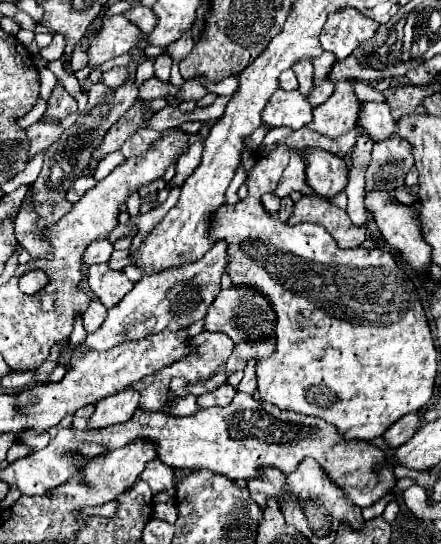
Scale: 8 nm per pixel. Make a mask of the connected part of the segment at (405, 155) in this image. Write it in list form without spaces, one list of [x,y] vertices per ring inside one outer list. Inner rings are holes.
[[[398,134],[376,142],[372,148],[372,162],[366,170],[366,192],[396,190],[404,186],[404,176],[414,166],[412,144]]]

